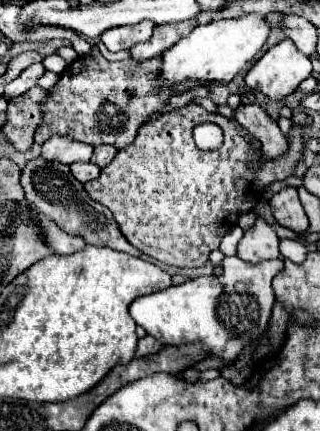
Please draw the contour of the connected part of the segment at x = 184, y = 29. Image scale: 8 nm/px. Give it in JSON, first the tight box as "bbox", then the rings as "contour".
{"bbox":[129,19,197,63],"contour":[[[187,19],[187,21],[181,21],[181,23],[165,23],[165,25],[159,25],[153,31],[153,37],[149,41],[139,43],[137,47],[129,49],[131,59],[135,63],[143,63],[147,59],[159,57],[165,49],[169,49],[171,45],[175,45],[181,37],[189,35],[195,27],[197,27],[197,23],[193,19]]]}

